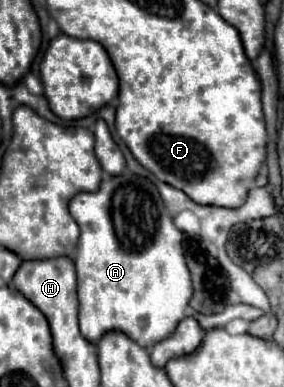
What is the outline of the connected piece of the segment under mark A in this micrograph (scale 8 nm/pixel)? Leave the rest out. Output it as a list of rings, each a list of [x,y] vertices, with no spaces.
[[[124,171],[120,175],[104,175],[98,191],[78,193],[70,201],[70,215],[80,227],[76,247],[78,273],[78,301],[80,301],[80,332],[88,341],[96,343],[106,331],[124,331],[138,345],[152,347],[166,339],[180,319],[186,317],[186,307],[192,297],[190,271],[186,267],[182,239],[156,185],[140,175]]]

